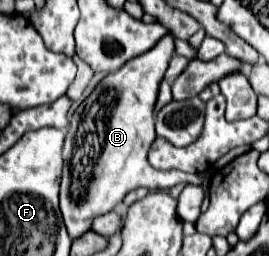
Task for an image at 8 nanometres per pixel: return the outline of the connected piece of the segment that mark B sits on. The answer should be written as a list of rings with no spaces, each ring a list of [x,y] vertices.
[[[167,33],[163,39],[159,39],[159,43],[151,51],[127,61],[119,71],[105,75],[105,79],[95,87],[95,91],[73,113],[71,125],[65,137],[65,147],[63,147],[63,179],[61,179],[61,213],[71,239],[79,239],[79,235],[87,233],[95,217],[113,211],[113,207],[121,203],[123,197],[137,187],[145,187],[149,191],[157,191],[157,189],[167,191],[177,183],[201,185],[203,175],[199,173],[189,175],[177,169],[161,171],[147,163],[147,151],[157,137],[153,107],[157,103],[159,83],[163,81],[163,75],[173,55],[175,55],[175,37]]]

